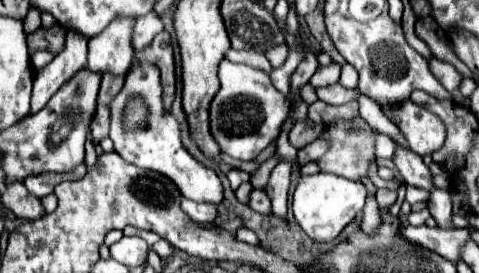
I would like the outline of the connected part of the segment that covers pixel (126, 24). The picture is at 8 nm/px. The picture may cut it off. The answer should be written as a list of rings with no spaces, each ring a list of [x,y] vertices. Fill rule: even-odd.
[[[116,18],[106,30],[92,36],[88,42],[88,68],[94,72],[126,74],[134,50],[132,50],[132,22],[136,18]]]

